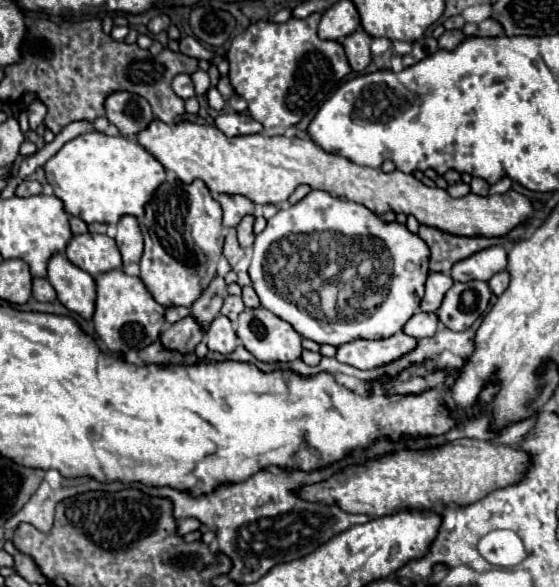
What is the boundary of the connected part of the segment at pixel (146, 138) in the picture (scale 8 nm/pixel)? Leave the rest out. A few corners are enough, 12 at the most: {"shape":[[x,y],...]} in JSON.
{"shape":[[153,120],[135,136],[183,182],[259,206],[297,186],[467,238],[535,220],[515,190],[451,198],[309,138]]}

